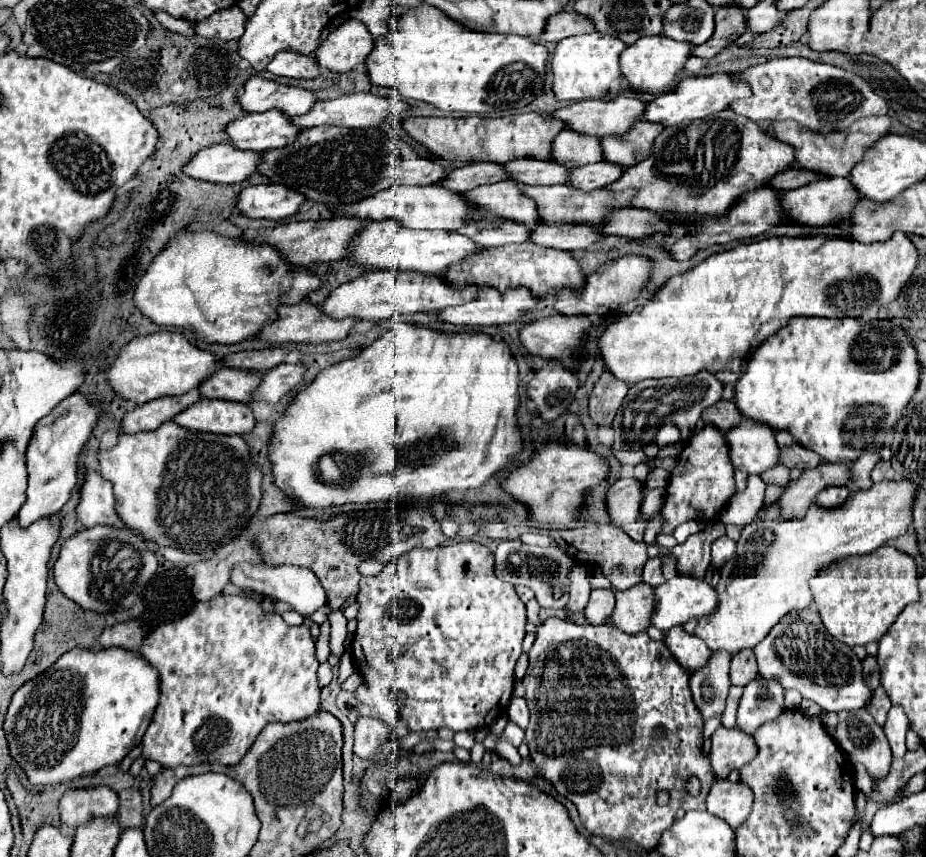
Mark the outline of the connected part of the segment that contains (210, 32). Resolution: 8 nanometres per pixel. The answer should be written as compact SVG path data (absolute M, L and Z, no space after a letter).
M235 5L223 11L215 11L215 15L209 15L207 19L199 21L195 27L195 33L201 37L217 37L223 41L231 41L243 35L245 23L247 23L247 17Z

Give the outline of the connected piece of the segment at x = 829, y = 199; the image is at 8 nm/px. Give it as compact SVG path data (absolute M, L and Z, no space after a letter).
M831 177L831 179L819 179L817 183L809 183L807 187L799 187L799 189L791 189L785 191L781 195L781 203L787 211L787 215L801 225L829 225L829 223L837 223L841 219L851 217L855 205L857 205L859 193L855 191L855 187L851 187L851 181L845 177Z

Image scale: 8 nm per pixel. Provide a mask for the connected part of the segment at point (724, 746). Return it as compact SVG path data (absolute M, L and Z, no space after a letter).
M719 727L711 735L711 751L709 751L715 777L725 779L729 771L751 763L751 759L759 751L753 741L755 739L751 735L739 731L737 727L733 729Z

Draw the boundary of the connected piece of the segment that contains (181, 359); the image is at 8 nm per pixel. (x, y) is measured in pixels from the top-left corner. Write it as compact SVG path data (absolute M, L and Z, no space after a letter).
M159 331L137 337L125 345L121 355L107 371L107 379L121 397L143 405L167 395L185 395L187 391L197 389L203 379L209 379L215 371L219 371L219 367L221 363L211 351L195 347L181 333Z

